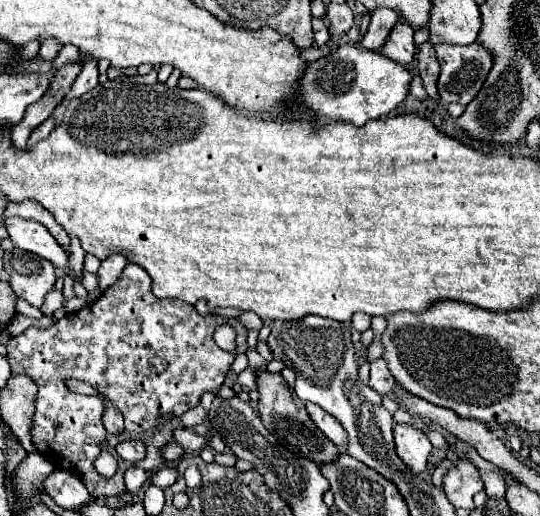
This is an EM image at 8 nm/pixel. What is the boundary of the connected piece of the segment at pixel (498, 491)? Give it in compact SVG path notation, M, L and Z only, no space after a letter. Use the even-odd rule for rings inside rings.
M466 449L464 455L466 455L466 459L468 459L470 463L474 463L474 467L478 469L478 473L480 473L480 477L482 477L482 481L484 481L486 495L492 497L492 499L504 499L504 495L506 495L504 473L502 473L498 467L494 467L490 461L482 459L482 457L476 453L476 449Z

